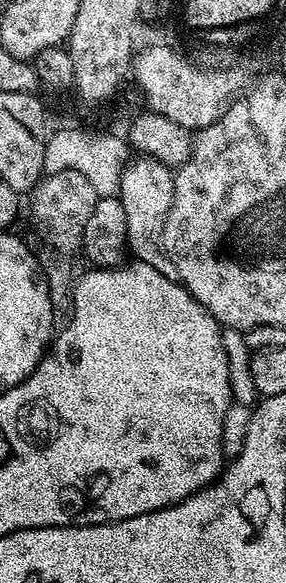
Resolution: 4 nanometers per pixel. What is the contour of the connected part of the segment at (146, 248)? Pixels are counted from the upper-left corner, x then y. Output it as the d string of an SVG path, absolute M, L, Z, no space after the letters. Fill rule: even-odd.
M138 156L127 165L122 174L120 197L124 204L124 213L128 216L128 250L137 261L156 268L169 278L175 277L174 265L162 248L164 228L168 220L168 212L172 208L174 195L174 174L171 167L155 158Z

